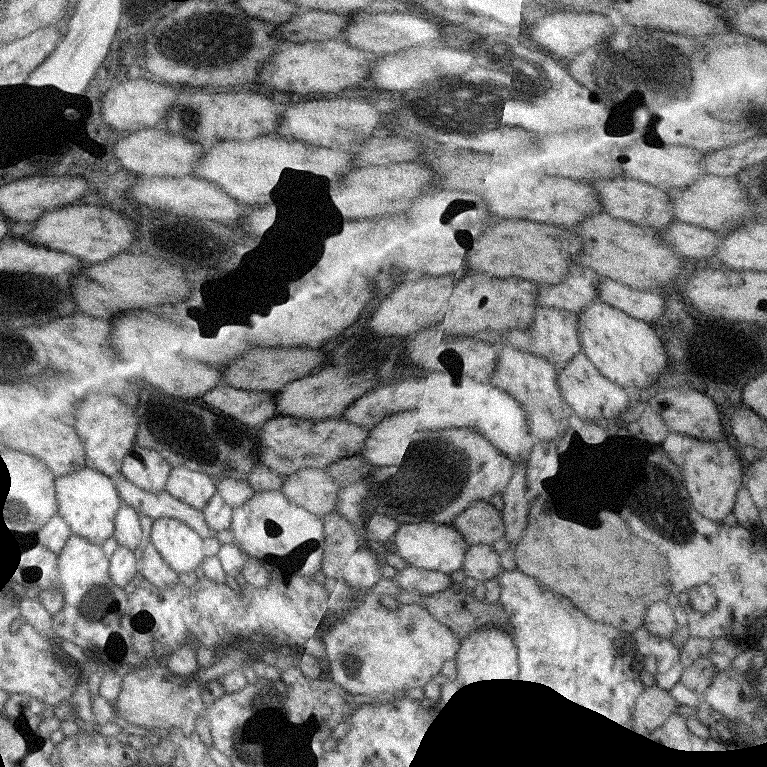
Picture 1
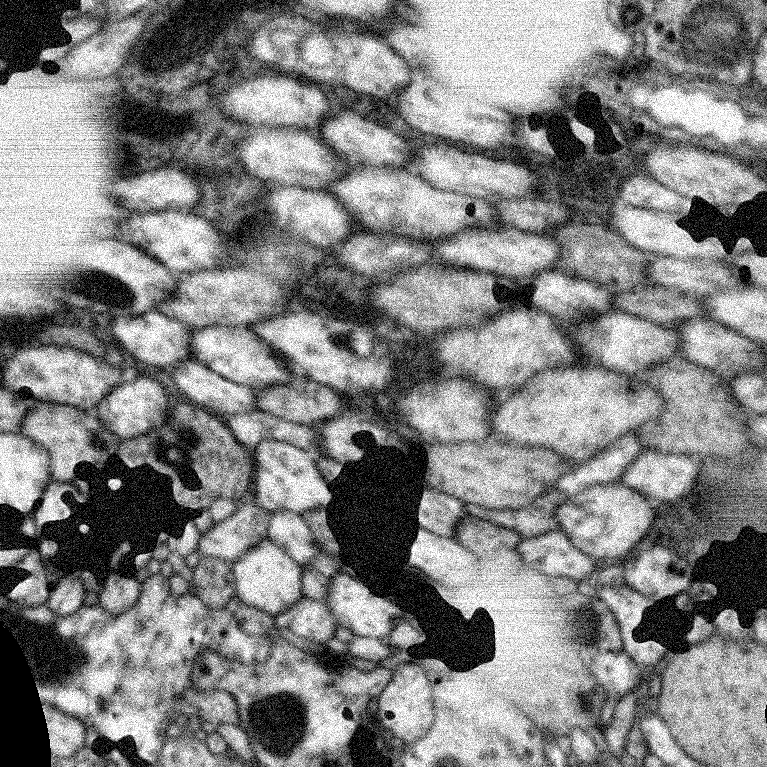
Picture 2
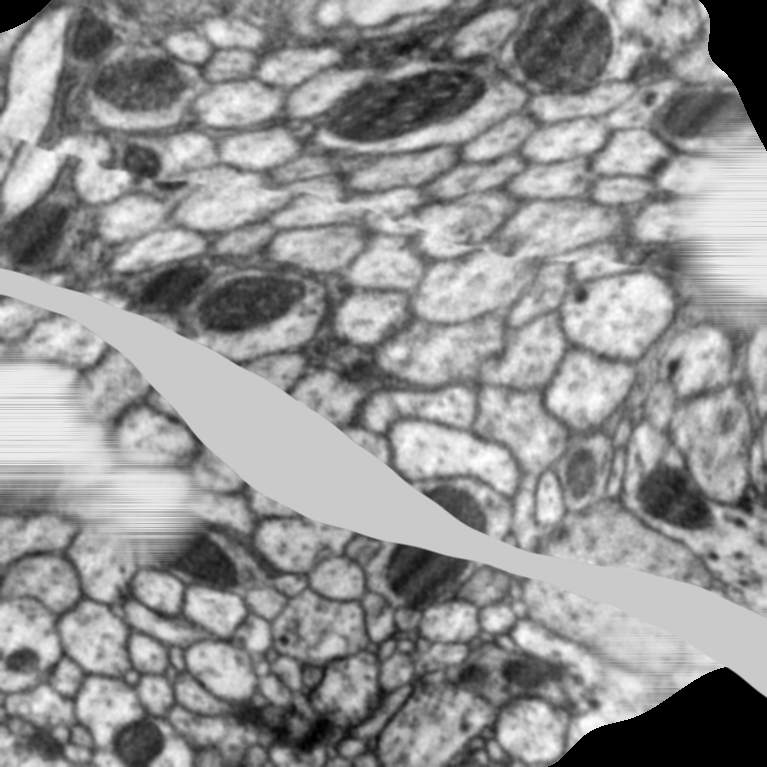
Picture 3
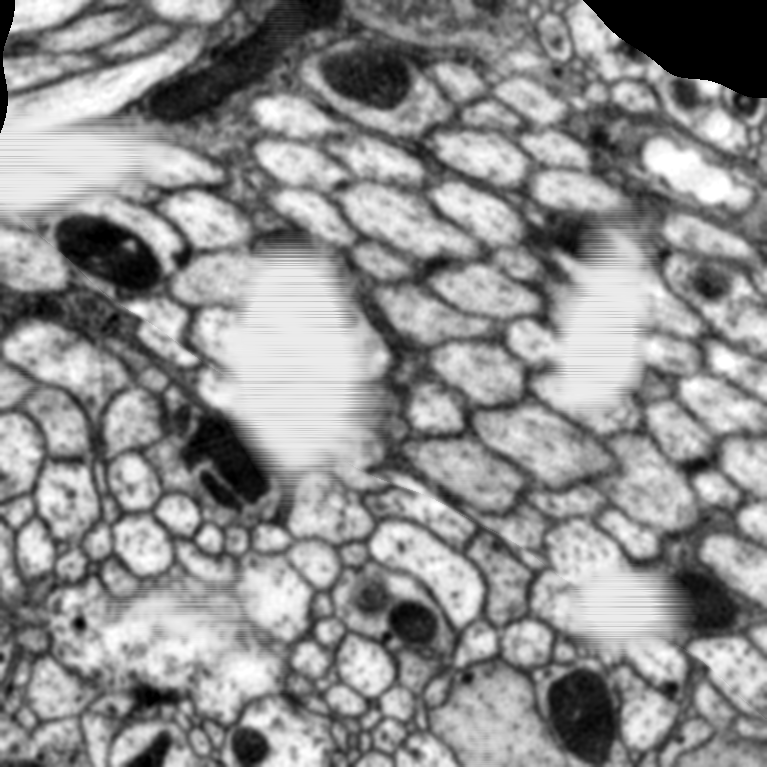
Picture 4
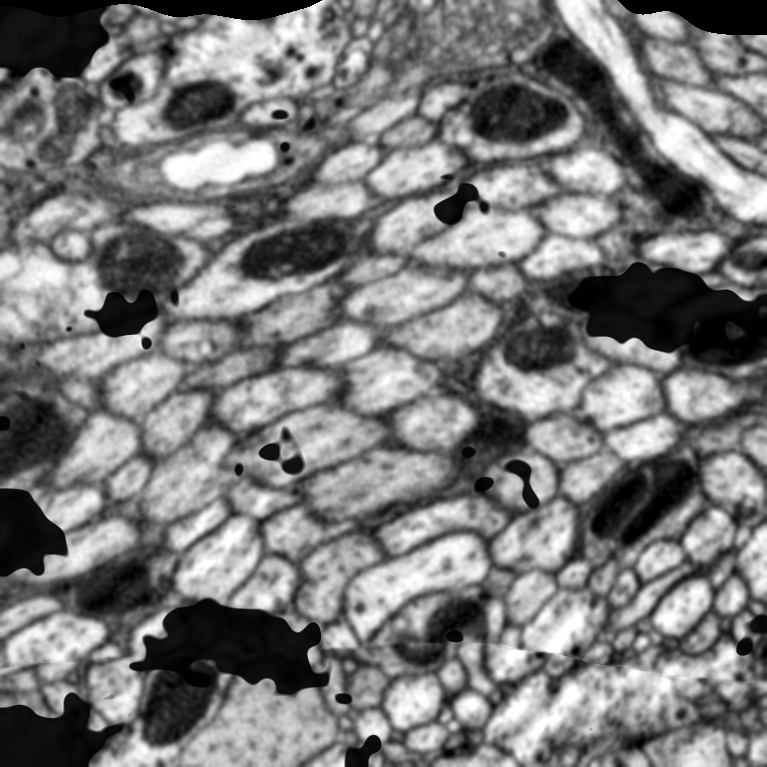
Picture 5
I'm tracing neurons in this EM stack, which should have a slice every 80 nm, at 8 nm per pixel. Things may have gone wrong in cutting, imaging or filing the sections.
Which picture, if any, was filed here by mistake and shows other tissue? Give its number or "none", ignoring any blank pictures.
none

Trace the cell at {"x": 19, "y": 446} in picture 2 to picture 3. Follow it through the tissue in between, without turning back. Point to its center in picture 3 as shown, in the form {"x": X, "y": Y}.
{"x": 25, "y": 648}

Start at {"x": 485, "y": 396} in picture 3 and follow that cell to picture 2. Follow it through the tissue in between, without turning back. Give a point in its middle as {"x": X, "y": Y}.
{"x": 492, "y": 544}

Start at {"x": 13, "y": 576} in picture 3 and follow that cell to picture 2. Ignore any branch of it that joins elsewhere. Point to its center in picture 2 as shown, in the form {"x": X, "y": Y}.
{"x": 75, "y": 440}

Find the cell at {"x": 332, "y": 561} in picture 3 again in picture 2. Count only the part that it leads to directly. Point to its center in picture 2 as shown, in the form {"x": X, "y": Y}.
{"x": 291, "y": 532}

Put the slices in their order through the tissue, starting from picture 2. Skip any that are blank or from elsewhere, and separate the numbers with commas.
2, 4, 5, 1, 3

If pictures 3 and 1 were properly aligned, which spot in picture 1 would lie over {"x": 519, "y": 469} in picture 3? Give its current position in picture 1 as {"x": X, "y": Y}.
{"x": 517, "y": 427}

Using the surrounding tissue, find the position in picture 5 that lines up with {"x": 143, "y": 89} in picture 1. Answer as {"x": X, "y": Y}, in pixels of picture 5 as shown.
{"x": 597, "y": 155}

